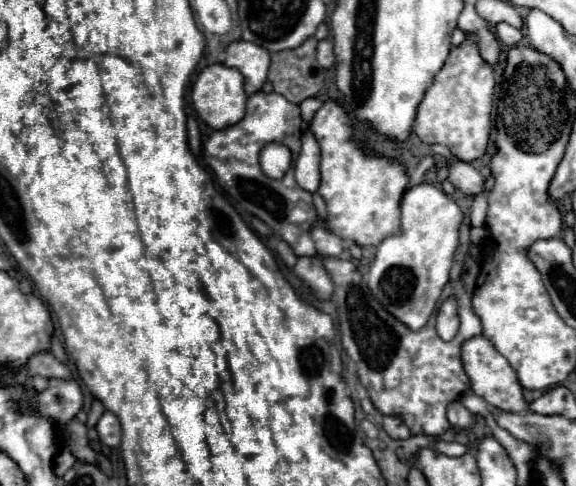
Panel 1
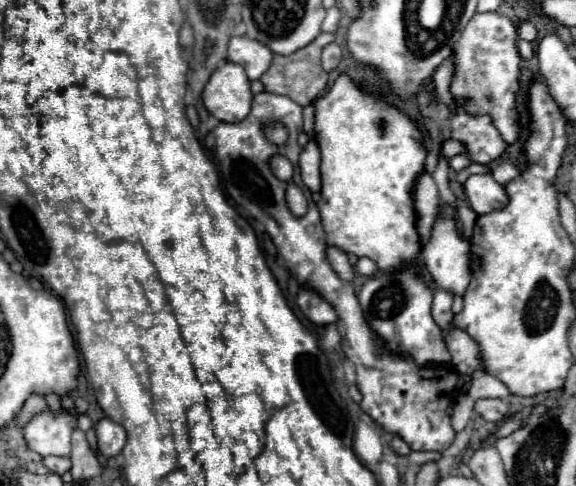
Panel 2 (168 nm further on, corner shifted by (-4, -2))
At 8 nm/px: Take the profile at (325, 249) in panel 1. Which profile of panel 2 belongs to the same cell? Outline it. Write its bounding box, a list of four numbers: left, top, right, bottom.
[327,247,355,283]

